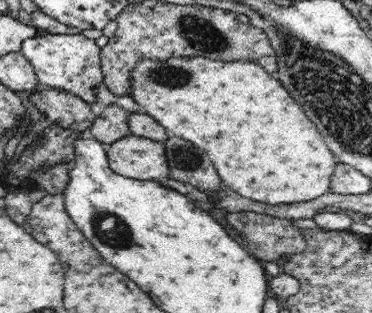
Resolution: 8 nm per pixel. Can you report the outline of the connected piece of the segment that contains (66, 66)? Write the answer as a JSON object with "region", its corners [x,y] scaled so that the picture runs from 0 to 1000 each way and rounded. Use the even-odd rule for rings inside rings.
{"region":[[[140,109],[91,115],[59,137],[59,176],[91,211],[105,268],[210,310],[226,332],[253,342],[266,329],[266,281],[277,265],[266,163],[253,128],[220,109]]]}

